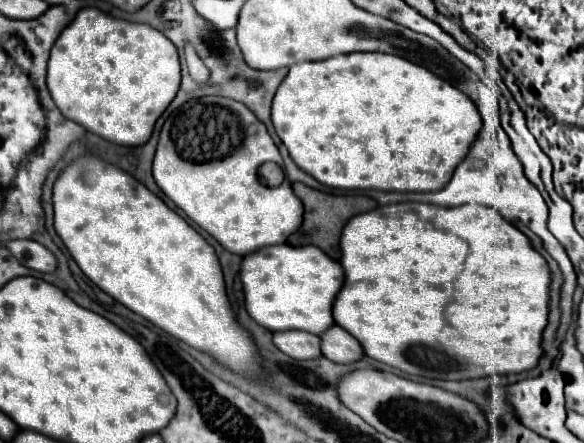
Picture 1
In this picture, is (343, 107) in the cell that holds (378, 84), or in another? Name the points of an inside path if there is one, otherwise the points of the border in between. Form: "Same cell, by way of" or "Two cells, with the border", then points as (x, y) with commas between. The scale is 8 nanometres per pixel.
Same cell, by way of (362, 96)

